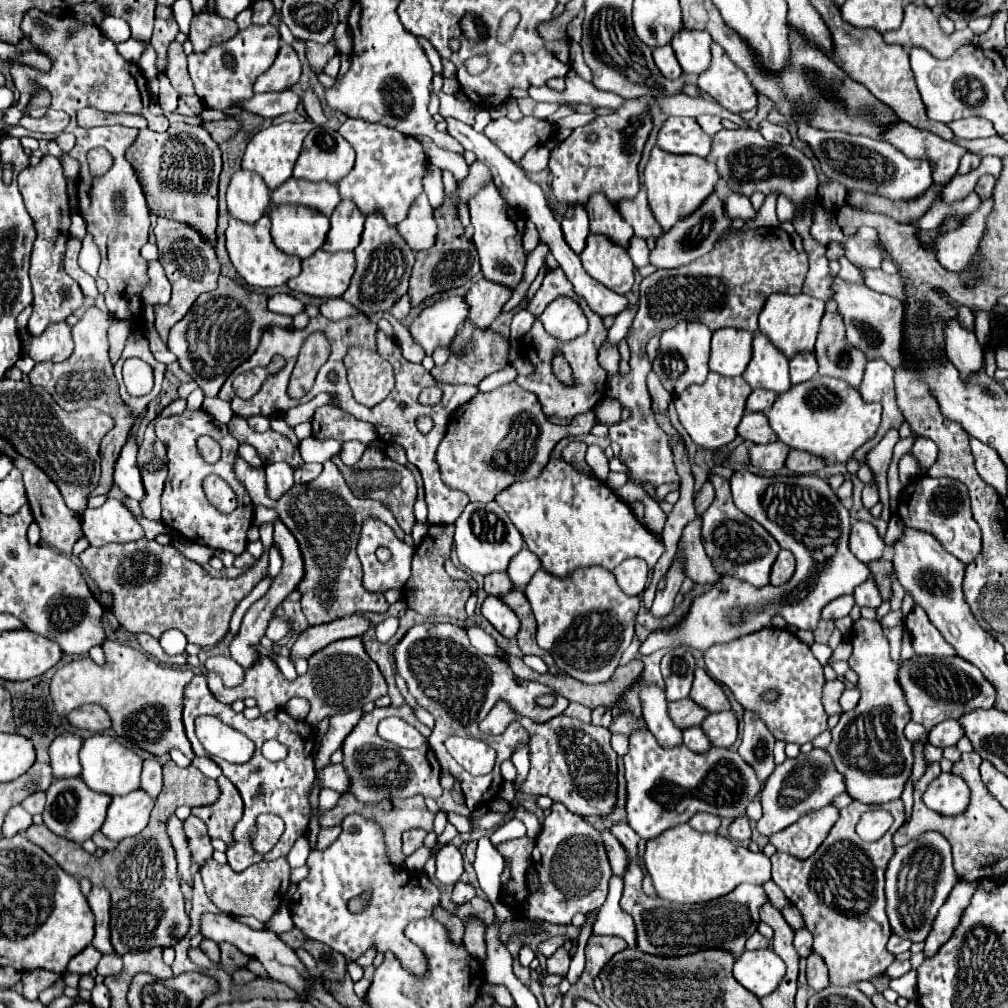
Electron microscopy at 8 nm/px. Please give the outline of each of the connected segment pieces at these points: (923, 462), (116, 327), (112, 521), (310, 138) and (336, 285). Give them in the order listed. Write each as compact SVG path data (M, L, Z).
M919 437L915 441L915 445L911 449L911 455L917 459L917 463L921 467L921 475L925 475L927 469L937 461L937 453L939 453L939 449L933 441L929 441L925 437Z
M115 321L111 327L109 327L109 343L111 343L111 349L109 349L109 355L111 355L111 361L117 363L119 357L121 357L121 351L125 347L125 341L131 333L131 325L127 321Z
M107 499L101 507L87 509L83 519L83 531L95 547L103 547L107 543L139 541L145 537L139 521L117 499Z
M313 127L305 137L293 177L339 183L355 163L353 147L331 127Z
M323 249L315 251L311 257L303 261L301 273L293 279L289 279L289 287L293 291L331 299L341 297L343 291L347 291L349 281L355 271L355 253L327 253Z

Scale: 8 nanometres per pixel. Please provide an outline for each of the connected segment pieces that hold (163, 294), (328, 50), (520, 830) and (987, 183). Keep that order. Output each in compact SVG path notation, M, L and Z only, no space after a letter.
M149 261L147 263L147 285L141 291L141 299L143 303L167 303L169 295L171 295L171 285L163 273L163 267L159 261Z
M307 43L307 59L311 63L311 69L315 73L321 73L325 63L335 55L335 47L331 43L327 45L317 45L317 43Z
M513 817L507 823L503 823L499 829L495 829L495 833L491 835L491 841L497 847L503 841L517 839L517 837L523 837L523 835L525 835L525 825L519 819Z
M983 175L979 181L977 181L977 195L981 201L989 199L993 195L993 187L995 187L995 177L993 175Z

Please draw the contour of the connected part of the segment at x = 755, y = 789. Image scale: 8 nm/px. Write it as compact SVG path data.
M635 729L629 753L623 757L627 781L627 821L641 839L653 839L669 827L687 823L695 813L737 819L761 793L755 769L735 749L713 747L707 753L693 753L685 745L661 747L653 733Z

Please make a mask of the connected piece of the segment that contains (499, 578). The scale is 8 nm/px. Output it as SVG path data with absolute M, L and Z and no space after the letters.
M507 573L487 575L485 577L485 587L487 587L487 595L493 595L493 597L503 597L509 591L515 589L515 585L513 585L513 581L509 579Z

